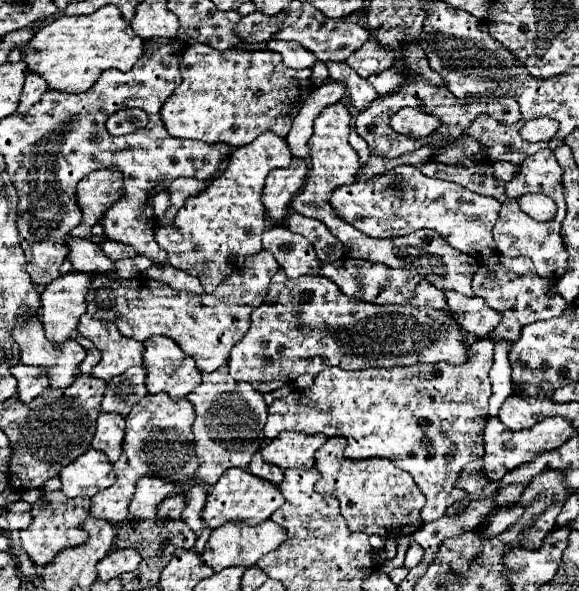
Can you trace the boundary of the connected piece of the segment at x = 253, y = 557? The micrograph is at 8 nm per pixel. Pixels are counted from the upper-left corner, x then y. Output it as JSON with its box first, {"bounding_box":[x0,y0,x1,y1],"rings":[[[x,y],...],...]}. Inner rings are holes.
{"bounding_box":[201,519,287,571],"rings":[[[271,519],[261,521],[259,525],[247,523],[247,521],[227,521],[227,525],[211,531],[201,559],[205,565],[213,567],[213,571],[221,571],[221,569],[231,567],[231,565],[249,567],[249,565],[255,565],[269,551],[277,549],[285,541],[285,535],[287,535],[285,529],[277,523],[273,523]]]}

